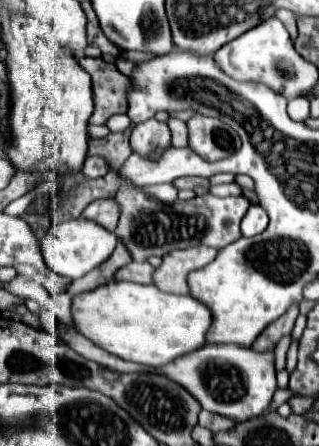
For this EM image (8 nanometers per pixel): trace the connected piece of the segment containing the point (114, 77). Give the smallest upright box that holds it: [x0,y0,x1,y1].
[83,57,129,125]

